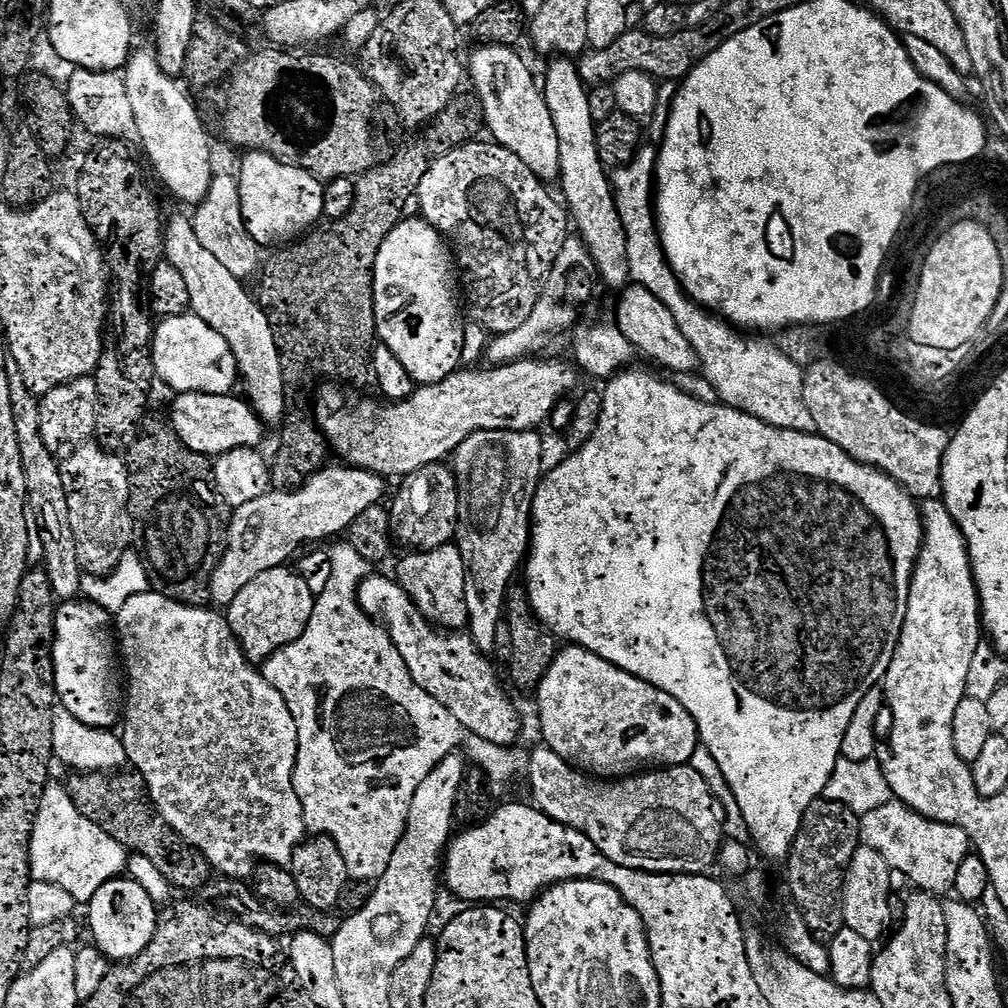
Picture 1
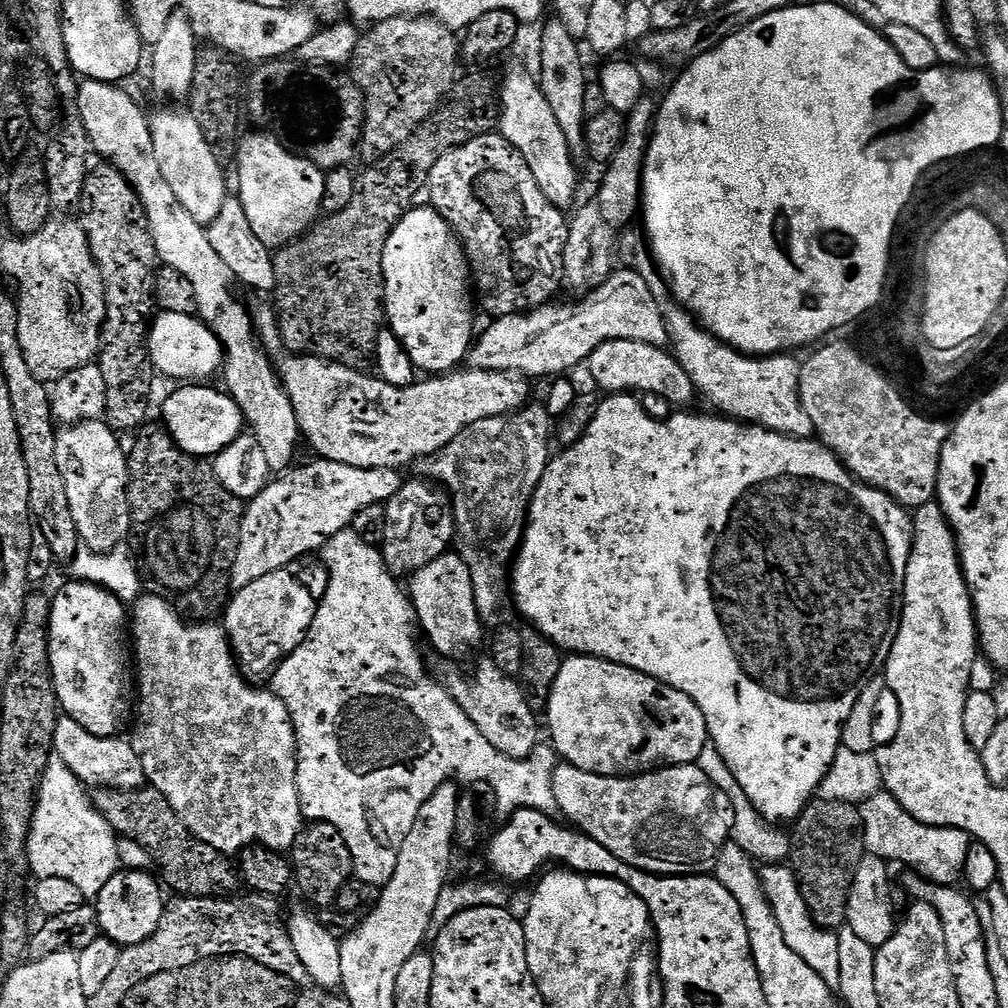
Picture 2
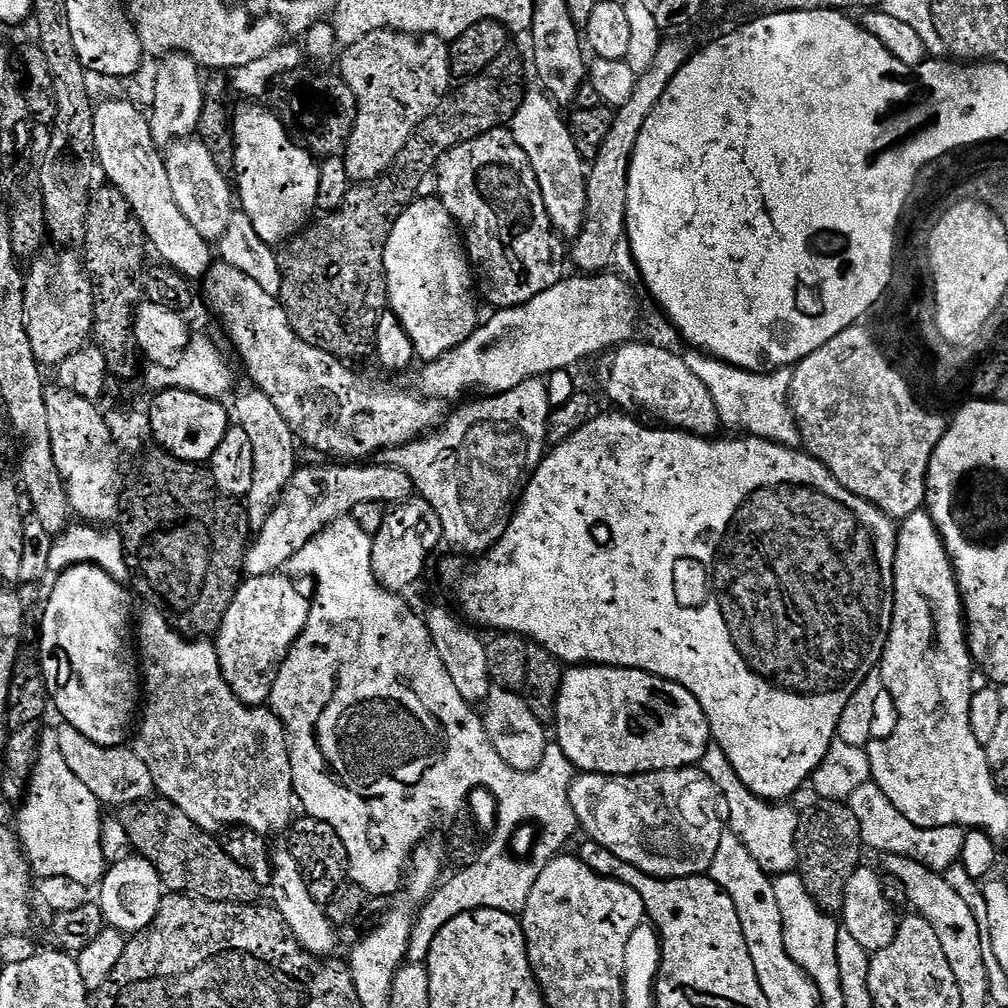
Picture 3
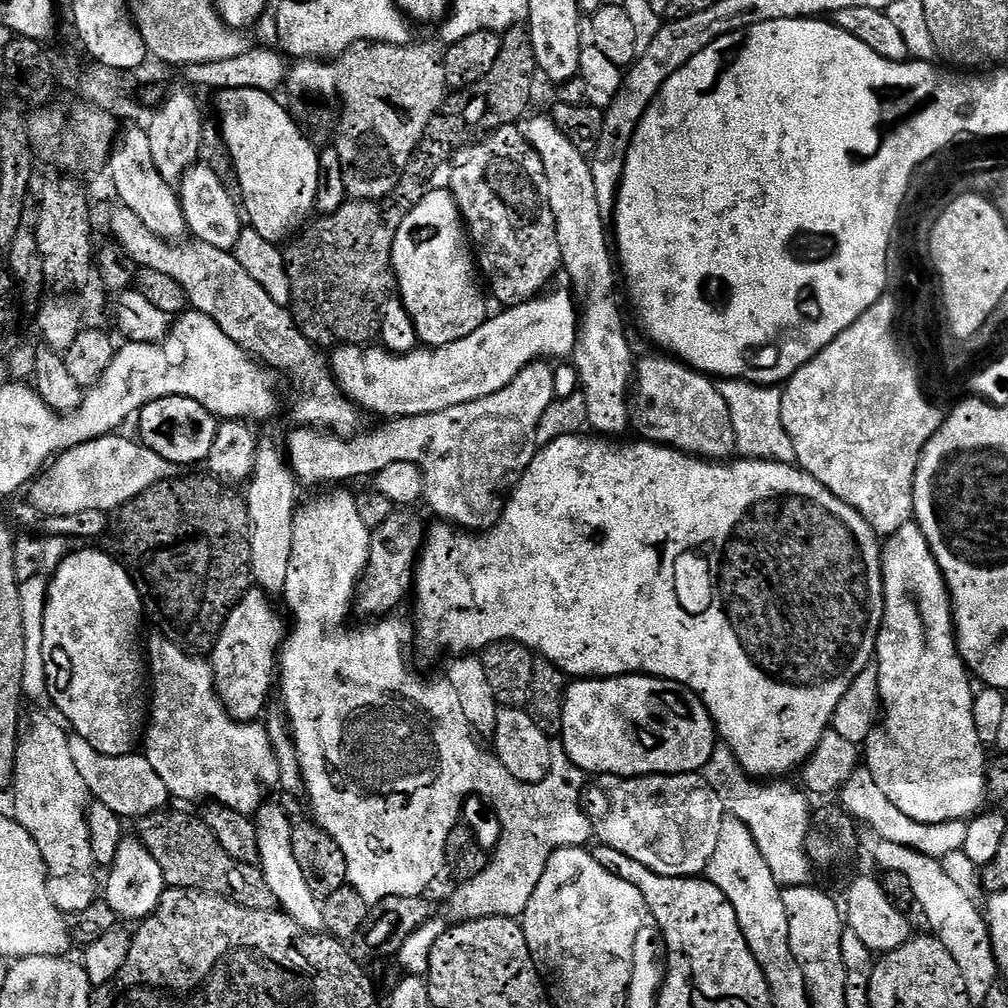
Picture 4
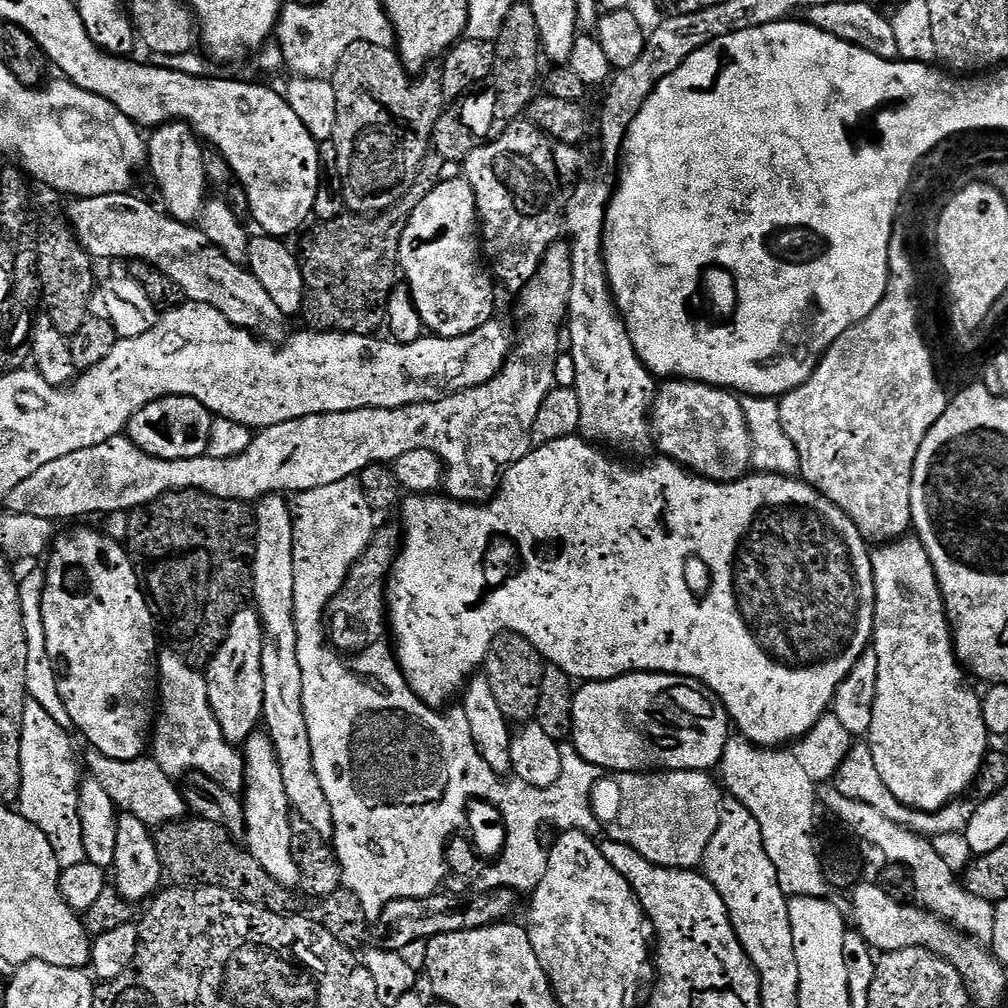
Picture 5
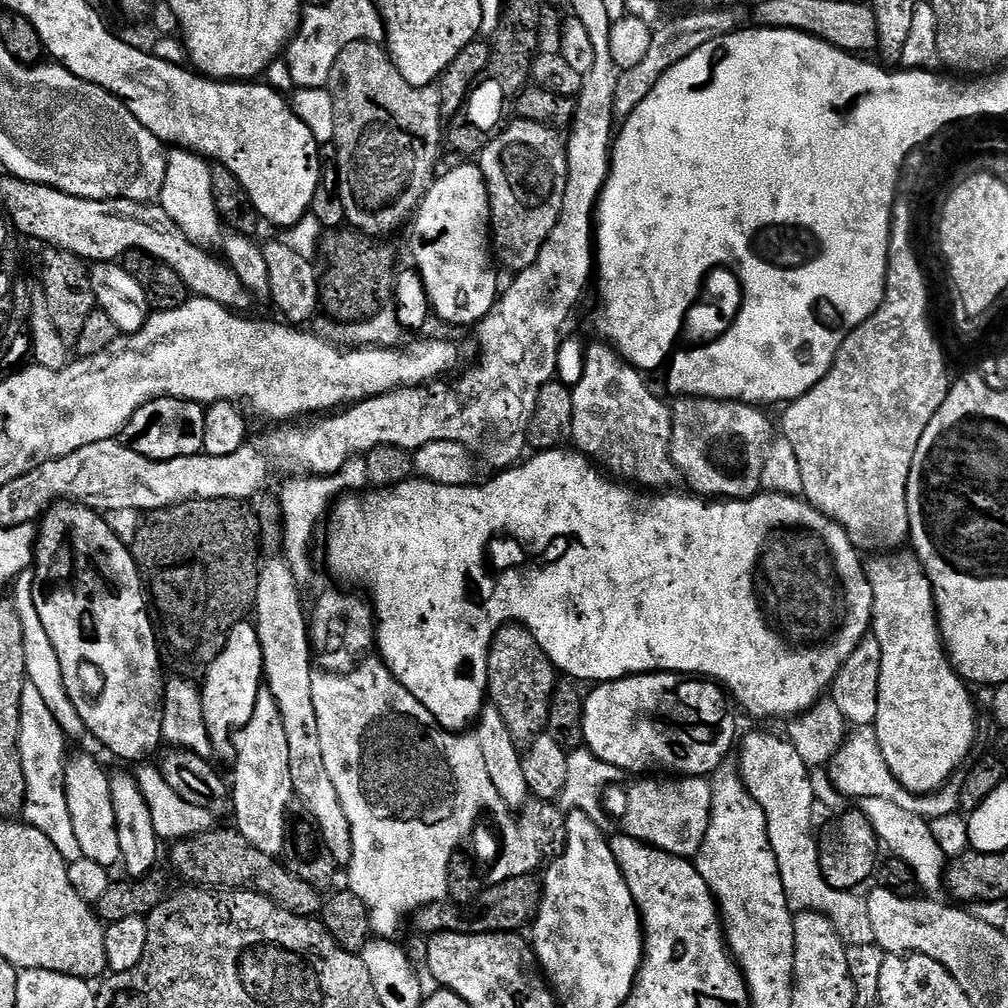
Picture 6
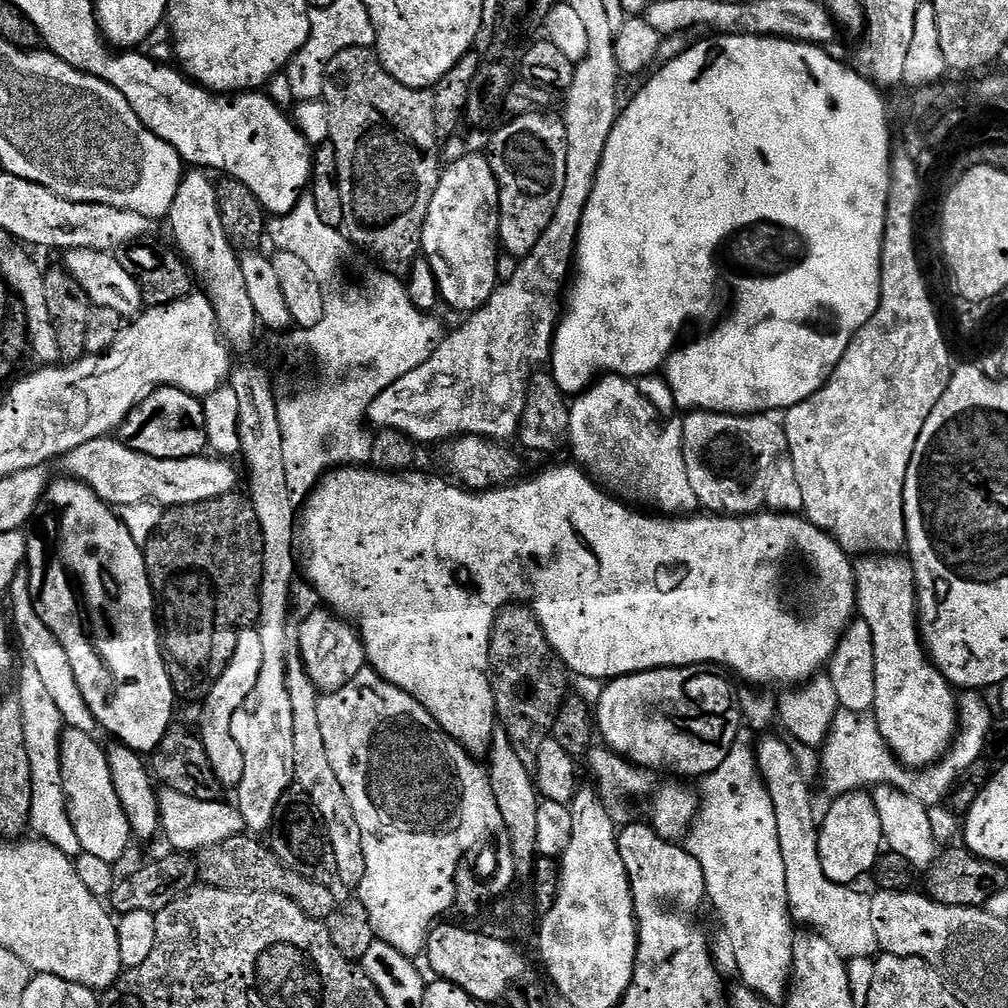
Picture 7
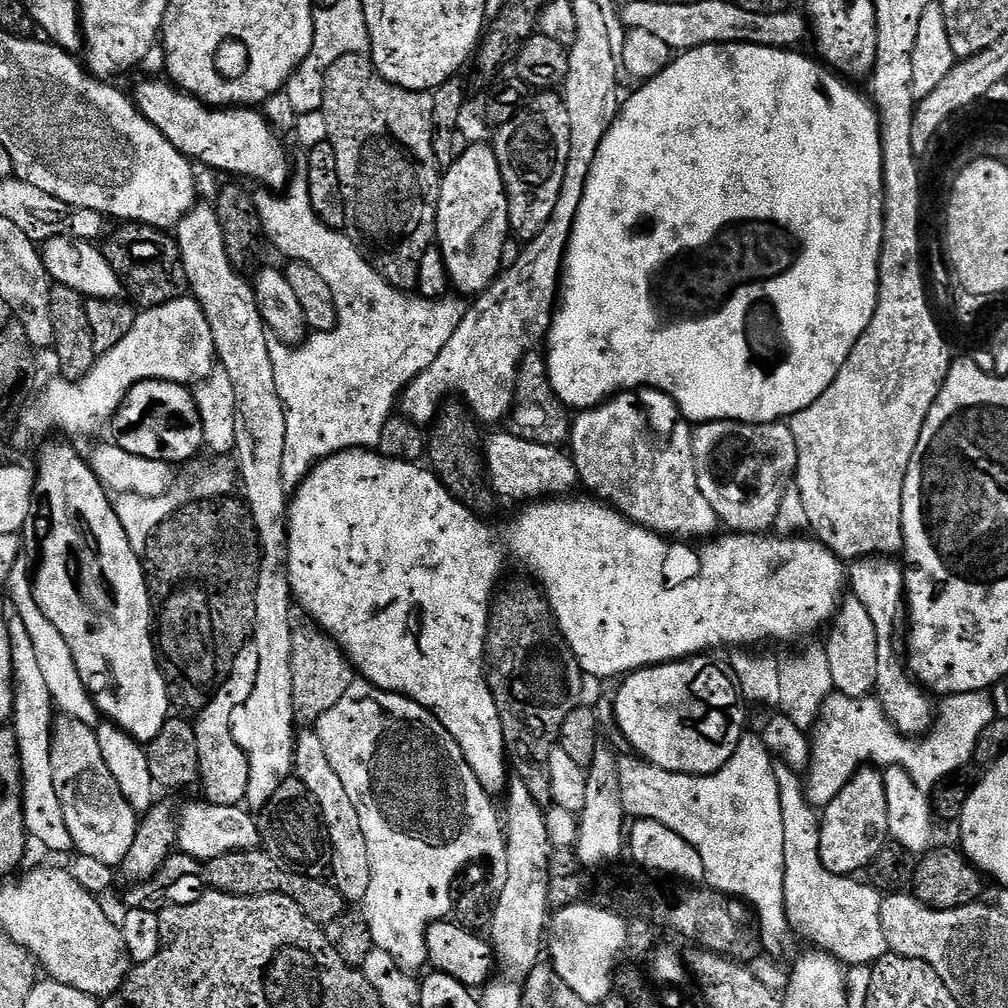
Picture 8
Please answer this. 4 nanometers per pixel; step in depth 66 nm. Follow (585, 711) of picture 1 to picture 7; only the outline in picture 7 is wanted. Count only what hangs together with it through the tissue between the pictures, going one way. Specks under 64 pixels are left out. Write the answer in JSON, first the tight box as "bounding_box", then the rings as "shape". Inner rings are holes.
{"bounding_box":[594,666,742,778],"shape":[[[693,666],[691,668],[656,668],[652,672],[635,672],[633,676],[620,676],[616,680],[607,681],[603,685],[604,693],[601,694],[600,701],[594,704],[594,724],[598,729],[599,739],[601,736],[604,739],[601,741],[617,756],[623,756],[625,760],[629,760],[631,764],[637,764],[640,768],[655,770],[657,773],[658,771],[673,772],[676,776],[696,776],[695,778],[709,776],[718,770],[718,766],[722,766],[726,754],[730,754],[730,746],[735,742],[736,735],[742,727],[738,688],[737,685],[732,685],[727,678],[729,679],[723,671],[713,670],[708,666]]]}

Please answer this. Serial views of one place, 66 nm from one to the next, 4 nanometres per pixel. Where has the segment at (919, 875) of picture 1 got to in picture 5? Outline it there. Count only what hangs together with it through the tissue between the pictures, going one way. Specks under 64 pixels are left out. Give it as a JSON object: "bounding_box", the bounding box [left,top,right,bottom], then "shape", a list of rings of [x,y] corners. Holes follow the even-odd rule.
{"bounding_box":[834,742,972,838],"shape":[[[864,742],[857,743],[850,750],[850,754],[846,754],[846,762],[842,762],[842,766],[836,772],[834,783],[839,793],[846,795],[847,798],[872,806],[884,814],[886,818],[892,819],[895,823],[902,824],[928,838],[944,836],[947,832],[963,833],[965,826],[968,825],[972,817],[972,808],[969,805],[960,804],[964,802],[947,804],[939,812],[934,813],[916,812],[913,808],[907,808],[905,804],[900,804],[898,798],[894,798],[894,794],[890,794],[890,790],[886,790],[886,782],[882,782],[882,777],[874,766],[874,754],[870,754],[867,743]]]}

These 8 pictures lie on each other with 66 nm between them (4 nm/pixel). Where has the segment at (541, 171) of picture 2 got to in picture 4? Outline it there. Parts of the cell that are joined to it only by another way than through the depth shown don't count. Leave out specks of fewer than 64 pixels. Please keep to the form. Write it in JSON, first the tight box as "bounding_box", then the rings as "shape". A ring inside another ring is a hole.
{"bounding_box":[526,114,634,436],"shape":[[[544,114],[544,116],[536,116],[532,121],[529,122],[528,128],[526,127],[526,135],[530,143],[534,146],[536,153],[542,158],[542,164],[544,166],[544,173],[546,174],[546,187],[548,187],[548,201],[550,202],[550,210],[554,214],[556,219],[556,244],[560,247],[560,262],[563,271],[569,272],[572,275],[571,287],[575,289],[578,293],[580,291],[579,299],[585,300],[588,303],[588,309],[583,309],[582,319],[578,324],[578,331],[576,333],[576,348],[572,351],[570,357],[571,363],[574,365],[575,375],[578,377],[578,382],[580,378],[580,384],[578,384],[579,391],[584,393],[586,398],[586,414],[588,415],[588,428],[591,429],[593,433],[605,434],[608,436],[615,435],[614,432],[624,432],[629,431],[630,428],[630,389],[634,384],[634,359],[632,360],[632,344],[630,341],[624,337],[624,316],[620,313],[620,308],[616,305],[616,276],[618,280],[618,268],[614,263],[614,252],[610,247],[610,232],[604,229],[604,224],[606,224],[606,218],[602,214],[602,210],[598,210],[598,193],[594,190],[594,174],[592,173],[592,166],[589,157],[585,153],[580,152],[574,146],[574,142],[570,142],[570,138],[566,138],[566,134],[562,134],[562,130],[558,130],[556,123],[552,121],[551,115]]]}

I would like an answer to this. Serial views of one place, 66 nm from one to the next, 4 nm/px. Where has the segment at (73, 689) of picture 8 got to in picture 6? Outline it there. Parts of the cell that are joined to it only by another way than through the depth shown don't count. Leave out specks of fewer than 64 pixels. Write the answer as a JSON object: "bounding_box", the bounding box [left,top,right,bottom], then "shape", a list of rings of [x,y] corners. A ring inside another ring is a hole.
{"bounding_box":[14,570,90,741],"shape":[[[29,570],[21,573],[14,581],[14,599],[18,615],[22,617],[22,630],[26,633],[26,670],[28,671],[28,683],[37,687],[54,714],[58,726],[62,726],[65,737],[69,741],[88,740],[90,733],[86,722],[82,722],[82,714],[74,710],[74,702],[70,702],[70,694],[66,690],[66,682],[62,678],[62,665],[58,663],[58,653],[54,651],[54,642],[50,642],[50,634],[46,634],[46,626],[42,626],[42,618],[38,618],[38,606],[34,602],[34,590],[32,585],[36,582],[35,571]]]}

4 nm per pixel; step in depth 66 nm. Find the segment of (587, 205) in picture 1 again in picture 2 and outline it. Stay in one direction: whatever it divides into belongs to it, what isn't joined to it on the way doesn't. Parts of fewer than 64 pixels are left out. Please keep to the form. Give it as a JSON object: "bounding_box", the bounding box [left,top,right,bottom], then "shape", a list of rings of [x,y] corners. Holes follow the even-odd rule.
{"bounding_box":[538,19,589,150],"shape":[[[549,19],[548,25],[543,25],[544,33],[540,36],[540,72],[538,83],[546,102],[550,102],[550,110],[554,110],[554,118],[558,118],[558,126],[562,126],[562,134],[566,134],[566,142],[574,150],[580,150],[584,145],[584,99],[589,77],[584,77],[584,60],[580,57],[577,37],[566,30],[560,20]]]}

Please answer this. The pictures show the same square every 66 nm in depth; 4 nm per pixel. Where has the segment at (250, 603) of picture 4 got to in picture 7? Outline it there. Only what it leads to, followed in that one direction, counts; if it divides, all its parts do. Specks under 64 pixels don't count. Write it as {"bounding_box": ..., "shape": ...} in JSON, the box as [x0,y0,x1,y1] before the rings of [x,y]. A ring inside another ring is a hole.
{"bounding_box":[198,627,262,786],"shape":[[[259,627],[243,628],[238,634],[238,646],[234,646],[234,655],[226,662],[226,670],[216,680],[212,692],[203,701],[204,709],[200,712],[200,728],[198,735],[204,743],[206,758],[212,763],[212,775],[217,776],[221,785],[239,786],[242,782],[242,770],[246,770],[246,762],[242,762],[242,750],[238,750],[238,742],[230,734],[230,722],[234,706],[250,698],[250,690],[258,682],[258,674],[262,670],[262,638]]]}

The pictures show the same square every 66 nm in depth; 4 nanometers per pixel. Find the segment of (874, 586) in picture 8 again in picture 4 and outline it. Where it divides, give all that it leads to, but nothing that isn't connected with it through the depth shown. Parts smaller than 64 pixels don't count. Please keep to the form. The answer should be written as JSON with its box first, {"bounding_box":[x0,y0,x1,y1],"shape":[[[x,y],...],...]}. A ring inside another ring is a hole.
{"bounding_box":[862,522,986,824],"shape":[[[910,522],[902,526],[883,545],[882,559],[884,562],[884,621],[878,634],[874,667],[878,670],[878,686],[880,687],[880,702],[882,705],[882,730],[870,735],[862,748],[862,756],[866,766],[874,774],[882,794],[902,810],[908,818],[919,824],[945,824],[948,820],[963,820],[975,817],[985,807],[986,801],[986,746],[980,740],[980,735],[972,724],[974,722],[974,685],[973,677],[964,667],[964,659],[960,656],[960,649],[956,646],[956,629],[952,615],[952,597],[948,595],[948,583],[944,581],[944,572],[938,566],[934,554],[930,550],[930,542],[922,532],[919,524]]]}

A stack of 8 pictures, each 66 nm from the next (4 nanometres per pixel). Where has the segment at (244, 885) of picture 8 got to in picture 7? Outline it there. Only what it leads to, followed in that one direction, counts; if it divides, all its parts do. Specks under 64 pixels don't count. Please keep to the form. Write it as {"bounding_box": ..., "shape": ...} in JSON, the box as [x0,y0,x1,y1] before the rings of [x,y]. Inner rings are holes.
{"bounding_box":[195,834,338,922],"shape":[[[252,834],[226,838],[214,846],[195,853],[196,875],[201,885],[209,888],[229,888],[235,892],[273,892],[290,898],[310,918],[324,922],[337,908],[338,899],[329,885],[302,878],[287,868],[272,852],[267,843],[259,844]]]}

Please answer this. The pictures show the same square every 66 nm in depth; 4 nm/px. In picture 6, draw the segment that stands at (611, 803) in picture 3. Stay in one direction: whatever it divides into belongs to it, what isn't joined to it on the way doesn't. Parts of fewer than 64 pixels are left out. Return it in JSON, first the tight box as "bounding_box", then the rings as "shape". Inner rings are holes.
{"bounding_box":[624,776,712,858],"shape":[[[698,776],[683,778],[640,778],[624,800],[624,828],[629,836],[638,838],[666,854],[692,858],[706,838],[712,814],[712,785]]]}

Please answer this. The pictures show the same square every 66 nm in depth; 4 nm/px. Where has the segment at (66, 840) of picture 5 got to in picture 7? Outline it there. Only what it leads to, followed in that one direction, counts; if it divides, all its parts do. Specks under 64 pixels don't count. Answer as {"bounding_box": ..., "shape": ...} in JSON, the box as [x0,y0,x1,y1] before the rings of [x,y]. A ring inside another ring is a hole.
{"bounding_box":[18,659,80,857],"shape":[[[25,659],[18,668],[18,695],[22,706],[22,726],[26,726],[26,754],[30,754],[30,778],[32,779],[32,801],[30,802],[31,831],[39,839],[50,842],[62,854],[70,857],[80,855],[78,834],[74,834],[74,826],[70,822],[66,794],[62,786],[62,762],[60,761],[60,739],[64,737],[66,725],[62,714],[58,714],[58,706],[54,698],[43,684],[38,669]]]}

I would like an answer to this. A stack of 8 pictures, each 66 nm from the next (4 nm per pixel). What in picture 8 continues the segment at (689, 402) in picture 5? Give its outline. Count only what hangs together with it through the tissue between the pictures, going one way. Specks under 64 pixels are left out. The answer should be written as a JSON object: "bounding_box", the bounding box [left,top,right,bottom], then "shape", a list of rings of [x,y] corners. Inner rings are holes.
{"bounding_box":[692,420,798,534],"shape":[[[715,420],[697,424],[692,430],[692,449],[698,490],[714,506],[714,514],[725,529],[736,534],[764,534],[771,529],[768,528],[771,524],[777,523],[780,503],[798,466],[798,446],[787,423],[743,424],[737,420]]]}

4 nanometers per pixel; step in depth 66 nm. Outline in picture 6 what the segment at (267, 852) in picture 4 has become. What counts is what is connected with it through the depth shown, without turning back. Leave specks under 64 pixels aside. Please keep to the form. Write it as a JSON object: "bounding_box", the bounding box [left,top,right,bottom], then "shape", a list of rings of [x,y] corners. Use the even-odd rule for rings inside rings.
{"bounding_box":[230,690,294,857],"shape":[[[267,690],[260,691],[254,714],[250,714],[250,722],[239,728],[234,739],[236,769],[230,775],[232,812],[236,816],[234,827],[244,835],[246,842],[250,842],[250,846],[262,850],[262,854],[267,856],[279,857],[288,836],[288,803],[293,803],[294,793],[290,778],[290,746],[286,743],[286,726],[282,722],[278,702],[274,702]]]}

